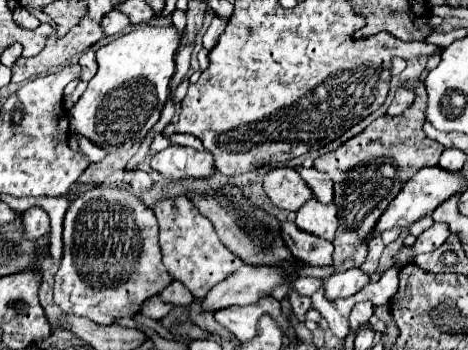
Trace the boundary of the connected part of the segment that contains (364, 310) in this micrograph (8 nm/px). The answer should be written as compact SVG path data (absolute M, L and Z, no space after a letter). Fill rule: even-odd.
M365 301L365 303L357 303L349 315L349 333L355 333L363 323L367 323L371 319L371 315L375 313L375 305Z

